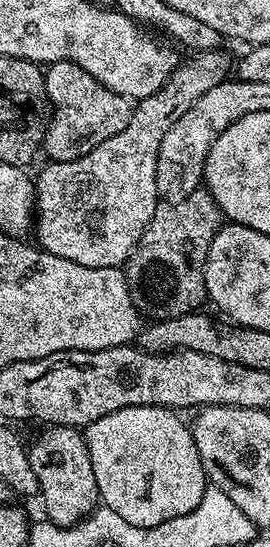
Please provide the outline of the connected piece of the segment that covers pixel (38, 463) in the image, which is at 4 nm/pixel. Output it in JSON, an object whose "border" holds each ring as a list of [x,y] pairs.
{"border":[[[47,426],[38,435],[38,440],[29,444],[30,464],[32,473],[36,473],[36,481],[40,492],[40,500],[46,506],[45,518],[51,523],[61,527],[71,527],[82,519],[88,518],[94,508],[99,506],[98,486],[96,485],[96,473],[92,469],[92,447],[89,442],[82,440],[83,432],[76,427],[52,427]]]}

